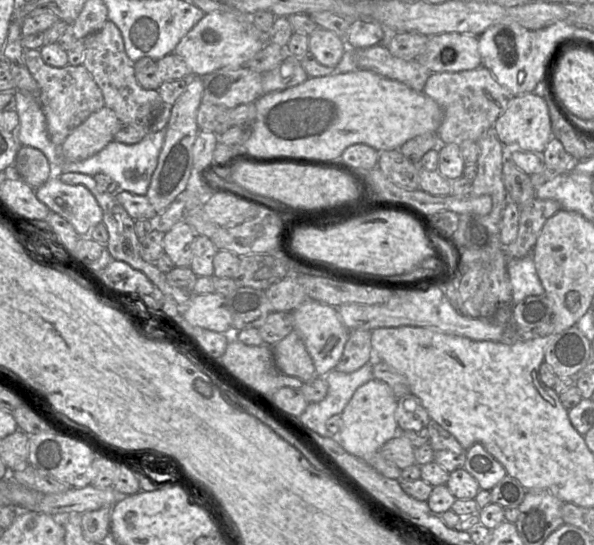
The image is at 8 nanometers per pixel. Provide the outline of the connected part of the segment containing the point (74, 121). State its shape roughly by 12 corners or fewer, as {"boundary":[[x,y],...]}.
{"boundary":[[24,61],[38,84],[49,138],[61,146],[105,106],[83,65]]}

